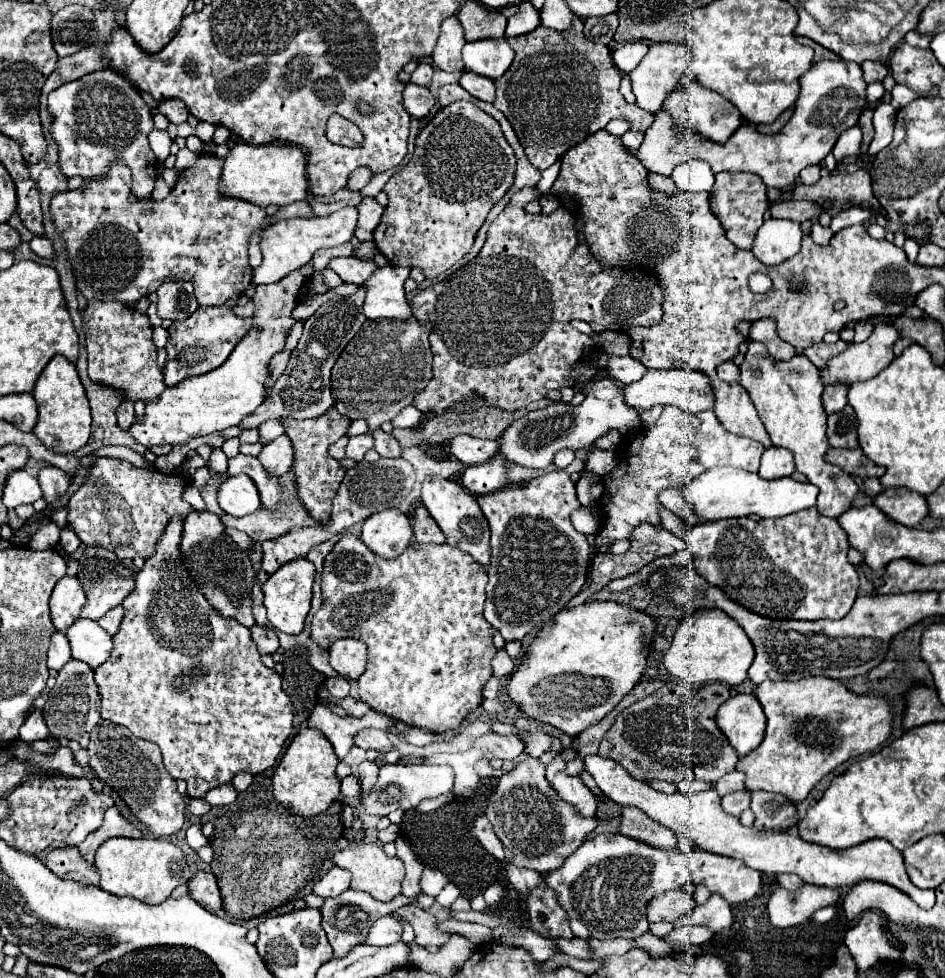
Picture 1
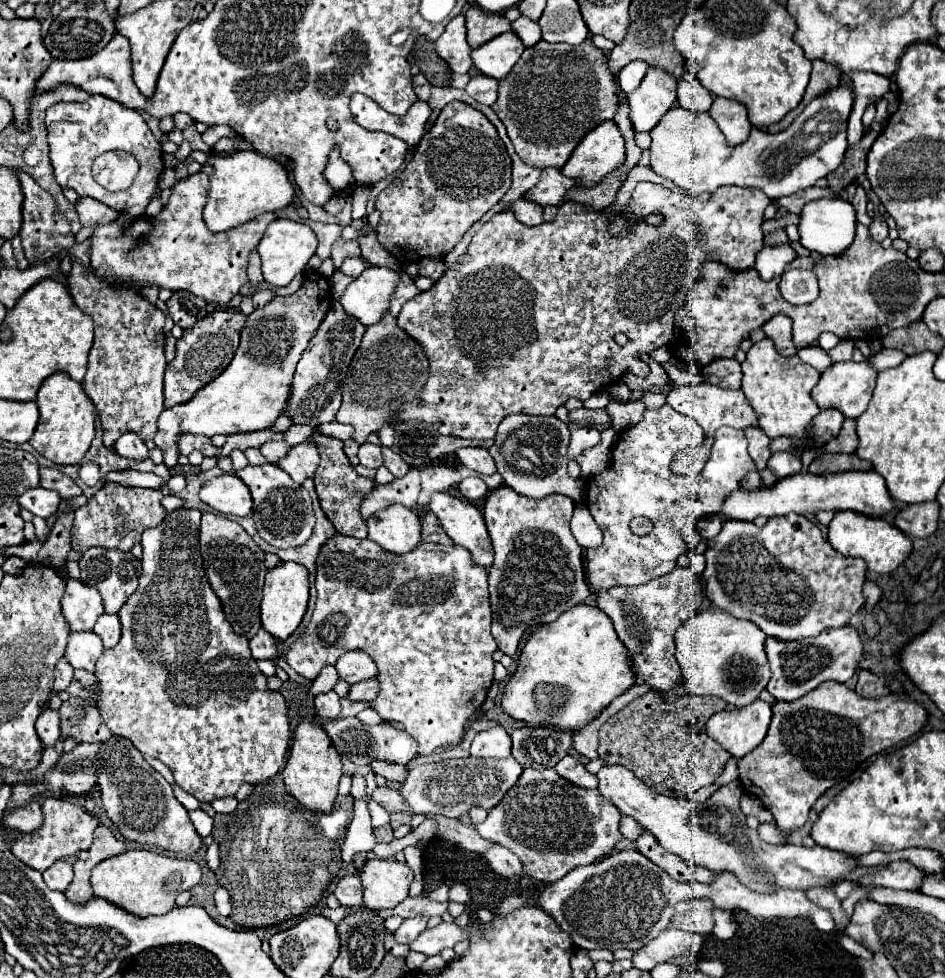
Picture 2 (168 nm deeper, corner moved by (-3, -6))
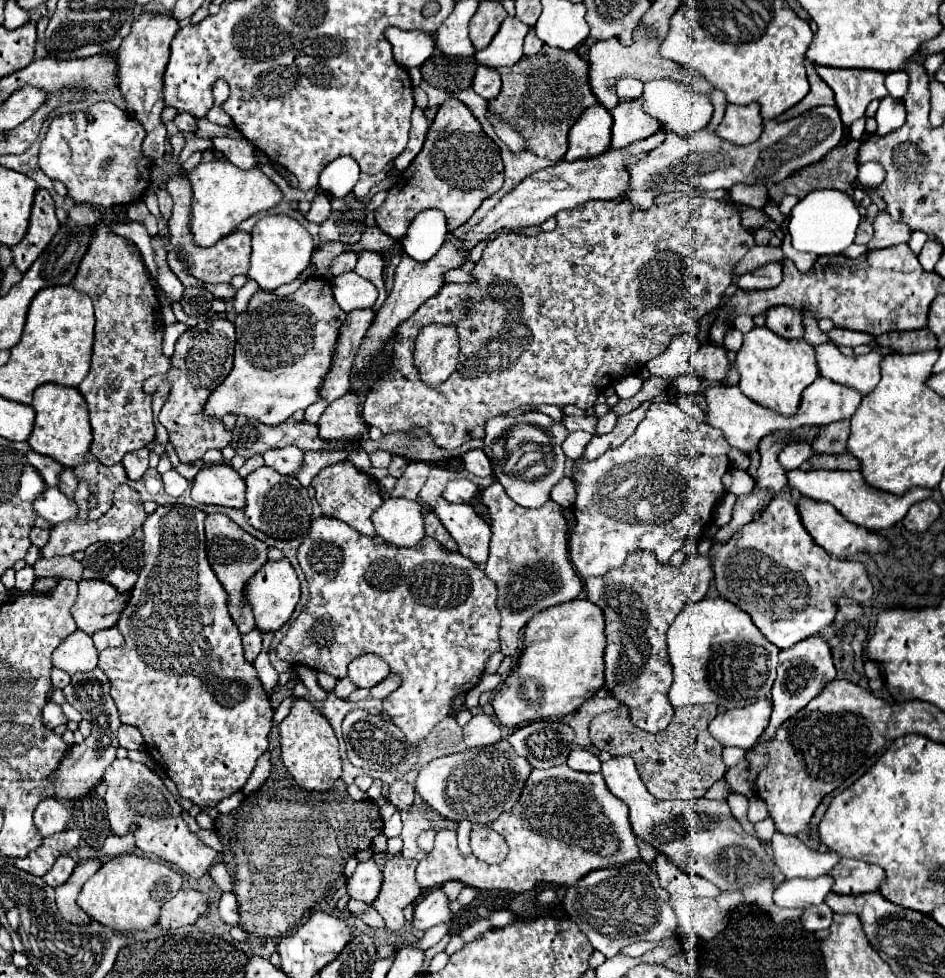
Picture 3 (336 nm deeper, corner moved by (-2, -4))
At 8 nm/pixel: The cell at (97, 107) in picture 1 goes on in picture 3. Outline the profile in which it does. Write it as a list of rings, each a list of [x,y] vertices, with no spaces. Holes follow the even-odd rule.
[[[96,102],[88,112],[64,114],[52,120],[46,138],[40,144],[38,164],[50,178],[68,188],[74,202],[108,208],[130,204],[140,198],[150,182],[152,160],[142,158],[144,128],[112,102]],[[108,162],[106,168],[102,164]]]

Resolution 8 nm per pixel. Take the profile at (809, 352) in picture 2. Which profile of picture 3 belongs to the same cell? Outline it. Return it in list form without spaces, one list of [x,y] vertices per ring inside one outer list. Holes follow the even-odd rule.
[[[834,344],[816,346],[818,366],[824,366],[824,378],[854,388],[862,396],[872,392],[880,380],[880,360],[876,352],[864,356],[844,356]]]

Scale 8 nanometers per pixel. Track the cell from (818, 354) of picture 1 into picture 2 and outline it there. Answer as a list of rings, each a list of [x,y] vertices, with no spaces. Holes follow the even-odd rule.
[[[841,340],[827,354],[829,354],[831,362],[841,362],[841,360],[851,360],[851,352],[853,352],[853,340]]]

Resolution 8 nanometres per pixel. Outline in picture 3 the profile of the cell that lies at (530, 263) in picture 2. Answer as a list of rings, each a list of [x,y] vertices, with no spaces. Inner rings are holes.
[[[684,196],[672,204],[656,204],[650,210],[632,210],[628,202],[624,200],[592,200],[586,202],[580,208],[574,210],[560,210],[556,214],[558,226],[552,232],[540,232],[538,236],[522,236],[514,232],[502,232],[494,240],[488,242],[484,248],[484,254],[472,274],[476,276],[474,284],[444,284],[436,296],[432,296],[428,302],[424,302],[404,324],[398,326],[396,338],[394,338],[394,350],[392,350],[392,366],[386,376],[382,376],[370,392],[366,394],[366,400],[362,404],[362,418],[368,426],[376,426],[382,430],[382,434],[390,432],[408,432],[412,428],[426,428],[428,434],[432,436],[434,444],[440,448],[458,448],[470,438],[482,438],[484,436],[484,424],[492,416],[506,414],[512,408],[518,406],[542,406],[542,404],[556,404],[556,406],[566,406],[574,404],[580,410],[588,410],[590,406],[596,404],[598,392],[602,388],[610,386],[614,380],[620,380],[620,376],[628,376],[634,370],[640,370],[648,360],[654,356],[662,354],[670,340],[678,334],[690,332],[698,334],[700,330],[700,320],[710,314],[712,310],[718,308],[722,294],[726,288],[732,284],[732,272],[734,266],[742,260],[742,256],[754,246],[754,238],[750,232],[746,232],[740,226],[740,214],[734,202],[720,202],[720,200],[710,200],[710,198],[700,198],[700,196]],[[468,300],[468,314],[464,314],[462,302]],[[426,324],[456,324],[458,326],[458,336],[460,336],[460,360],[456,372],[440,386],[428,388],[420,378],[418,370],[412,364],[412,354],[414,354],[414,340],[418,332]]]

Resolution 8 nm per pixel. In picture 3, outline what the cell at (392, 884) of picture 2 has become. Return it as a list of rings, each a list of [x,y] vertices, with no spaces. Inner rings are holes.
[[[392,856],[384,864],[384,884],[372,906],[380,912],[390,932],[400,932],[404,928],[406,920],[402,910],[422,894],[422,886],[414,878],[416,866],[416,860],[406,860],[402,856]]]

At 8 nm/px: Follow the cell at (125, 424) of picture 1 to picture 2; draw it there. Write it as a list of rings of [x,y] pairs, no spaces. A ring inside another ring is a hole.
[[[129,430],[127,434],[121,434],[121,438],[115,442],[115,452],[125,458],[141,460],[147,456],[149,448],[143,444],[141,438],[137,438],[137,434],[131,434],[131,430]]]

